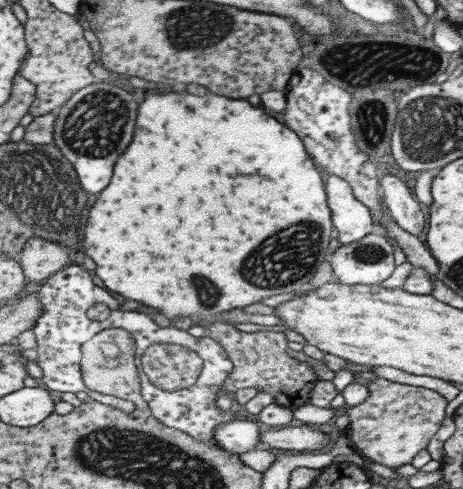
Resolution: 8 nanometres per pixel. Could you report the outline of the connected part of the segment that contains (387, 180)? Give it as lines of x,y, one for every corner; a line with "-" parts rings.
392,175
379,177
382,186
381,197
387,205
390,217
396,225
412,236
418,237
424,229
424,215
418,205
418,200
410,196
406,185

